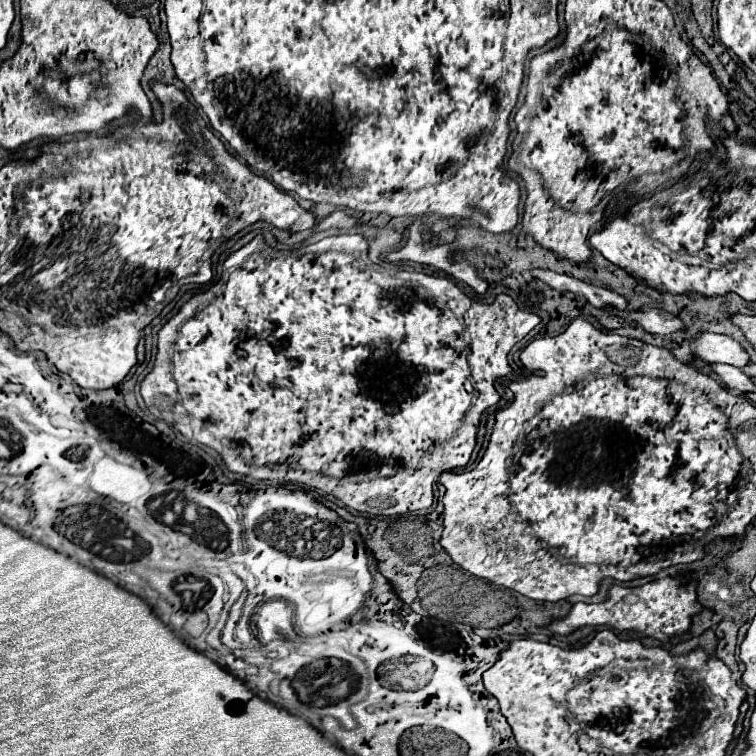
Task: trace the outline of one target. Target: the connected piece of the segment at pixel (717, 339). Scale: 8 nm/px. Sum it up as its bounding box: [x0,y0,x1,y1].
[689,331,749,367]

